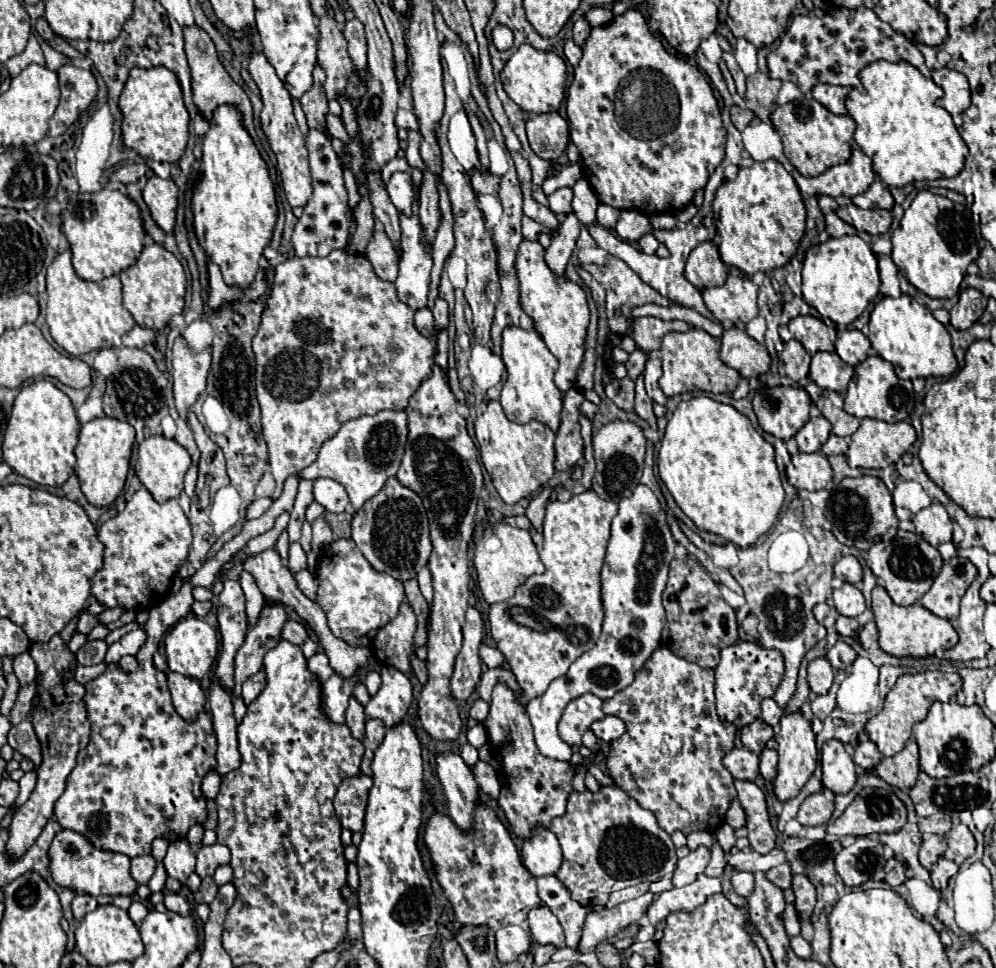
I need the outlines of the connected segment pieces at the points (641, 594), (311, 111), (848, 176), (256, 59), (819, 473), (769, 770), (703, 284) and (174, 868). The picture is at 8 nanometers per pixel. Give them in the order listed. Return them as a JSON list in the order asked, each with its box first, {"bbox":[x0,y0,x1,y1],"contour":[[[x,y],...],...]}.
[{"bbox":[526,485,676,759],"contour":[[[638,485],[632,497],[620,501],[618,513],[612,519],[612,537],[602,567],[604,623],[598,643],[580,659],[576,659],[566,675],[554,679],[540,697],[534,697],[526,705],[528,717],[534,725],[536,745],[542,755],[548,755],[552,759],[570,759],[572,749],[566,741],[560,739],[556,731],[556,723],[560,721],[564,707],[584,693],[594,693],[600,699],[610,699],[614,693],[632,683],[634,673],[660,645],[660,635],[666,619],[662,607],[662,591],[668,581],[674,547],[676,541],[668,529],[666,513],[662,511],[656,495],[646,485]]]},{"bbox":[300,63,328,127],"contour":[[[316,63],[314,71],[312,71],[312,77],[314,77],[314,85],[300,99],[300,103],[302,103],[302,109],[306,113],[308,127],[324,127],[324,115],[328,113],[328,99],[326,99],[326,93],[324,93],[326,73],[324,73],[320,63]]]},{"bbox":[792,145,876,197],"contour":[[[858,145],[852,147],[852,155],[846,163],[830,167],[818,177],[802,177],[796,169],[792,177],[802,193],[802,197],[828,195],[828,197],[854,197],[874,183],[876,175],[872,169],[872,159],[860,151]]]},{"bbox":[248,53,312,207],"contour":[[[264,53],[250,55],[248,71],[260,89],[260,97],[264,103],[262,113],[260,113],[260,123],[262,123],[262,131],[270,143],[270,149],[276,155],[286,199],[292,207],[304,207],[312,195],[312,175],[310,175],[310,167],[308,167],[308,149],[304,145],[304,137],[298,129],[294,111],[292,111],[292,99],[290,99],[284,83],[278,79],[274,67],[264,57]]]},{"bbox":[786,453,832,491],"contour":[[[798,453],[786,467],[786,477],[796,489],[818,491],[830,483],[832,469],[828,459],[820,453]]]},{"bbox":[760,749,778,781],"contour":[[[764,749],[760,755],[760,773],[766,781],[772,781],[776,777],[776,763],[778,763],[778,753],[774,749]]]},{"bbox":[684,241,728,291],"contour":[[[712,241],[700,243],[690,253],[684,267],[684,277],[700,291],[708,287],[718,287],[726,281],[728,267],[722,263],[718,247]]]},{"bbox":[164,839,196,883],"contour":[[[184,839],[172,841],[168,847],[168,853],[164,857],[164,869],[170,877],[178,879],[180,883],[186,883],[186,879],[190,877],[190,873],[194,873],[194,865],[196,865],[196,855],[190,849],[190,843]]]}]

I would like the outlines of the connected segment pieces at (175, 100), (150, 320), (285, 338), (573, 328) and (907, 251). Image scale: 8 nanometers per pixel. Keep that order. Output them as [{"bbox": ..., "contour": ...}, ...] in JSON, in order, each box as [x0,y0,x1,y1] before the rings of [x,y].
[{"bbox":[120,67,188,163],"contour":[[[166,67],[132,69],[120,95],[122,111],[122,141],[144,159],[174,163],[184,153],[188,141],[188,111],[182,99],[178,77]]]},{"bbox":[120,243,186,331],"contour":[[[154,243],[142,249],[136,263],[120,273],[120,281],[124,285],[124,307],[132,313],[134,321],[142,327],[150,327],[154,331],[164,329],[172,315],[182,313],[184,295],[186,295],[186,275],[182,263],[164,249]]]},{"bbox":[252,251,434,499],"contour":[[[332,251],[328,257],[302,257],[302,259],[292,257],[276,267],[276,277],[274,277],[270,299],[268,299],[268,309],[262,313],[262,323],[252,341],[254,355],[256,355],[256,397],[262,409],[262,433],[268,443],[268,453],[270,453],[268,463],[276,479],[276,491],[272,493],[272,499],[280,497],[284,479],[288,475],[294,475],[316,461],[316,451],[322,447],[326,439],[336,435],[342,423],[350,419],[358,419],[362,415],[376,415],[376,411],[382,411],[382,409],[404,409],[408,405],[408,399],[414,395],[416,387],[420,387],[420,383],[432,373],[434,349],[416,341],[416,339],[430,339],[430,337],[422,337],[412,327],[410,315],[412,311],[406,309],[404,303],[396,303],[394,285],[384,283],[382,279],[376,279],[376,273],[372,271],[372,265],[368,263],[366,257],[354,257],[354,255],[348,255],[346,251]]]},{"bbox":[516,241,590,393],"contour":[[[522,241],[520,253],[516,257],[516,269],[520,279],[520,303],[524,313],[534,321],[536,331],[542,335],[546,347],[560,361],[554,381],[562,393],[566,393],[576,383],[576,371],[584,355],[584,337],[590,319],[586,295],[582,287],[568,281],[566,277],[556,277],[544,263],[544,247],[536,241]]]},{"bbox":[892,191,980,299],"contour":[[[920,191],[916,195],[916,199],[912,201],[912,205],[904,211],[904,217],[900,221],[900,227],[892,233],[892,261],[896,263],[896,267],[906,275],[906,279],[920,289],[922,293],[926,293],[932,299],[952,299],[958,295],[960,291],[960,283],[966,275],[966,267],[976,261],[976,257],[980,255],[980,225],[972,219],[972,213],[960,205],[954,203],[942,195],[934,195],[930,191]]]}]

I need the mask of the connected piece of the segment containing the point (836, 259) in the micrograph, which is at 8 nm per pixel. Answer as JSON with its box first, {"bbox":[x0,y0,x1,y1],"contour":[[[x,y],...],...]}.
{"bbox":[802,235,880,325],"contour":[[[844,235],[838,239],[828,239],[812,249],[808,249],[802,267],[802,295],[804,301],[814,307],[822,317],[832,319],[836,325],[854,323],[868,303],[878,295],[880,275],[878,259],[870,245],[858,235]]]}

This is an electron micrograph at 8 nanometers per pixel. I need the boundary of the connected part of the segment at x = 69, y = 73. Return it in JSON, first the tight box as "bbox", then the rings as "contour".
{"bbox":[48,65,98,137],"contour":[[[76,65],[60,67],[58,79],[60,79],[62,97],[48,123],[50,137],[62,135],[80,117],[80,113],[88,109],[88,105],[94,101],[98,91],[92,71],[84,71]]]}

